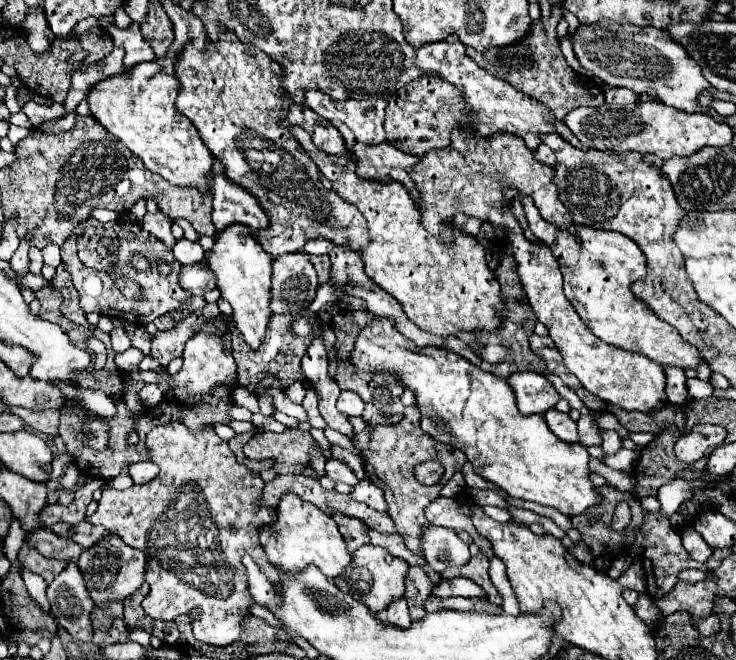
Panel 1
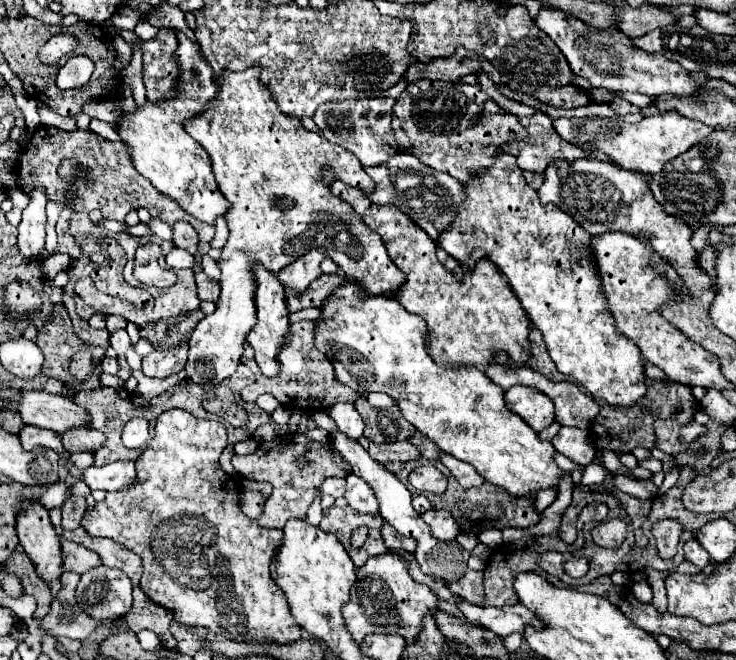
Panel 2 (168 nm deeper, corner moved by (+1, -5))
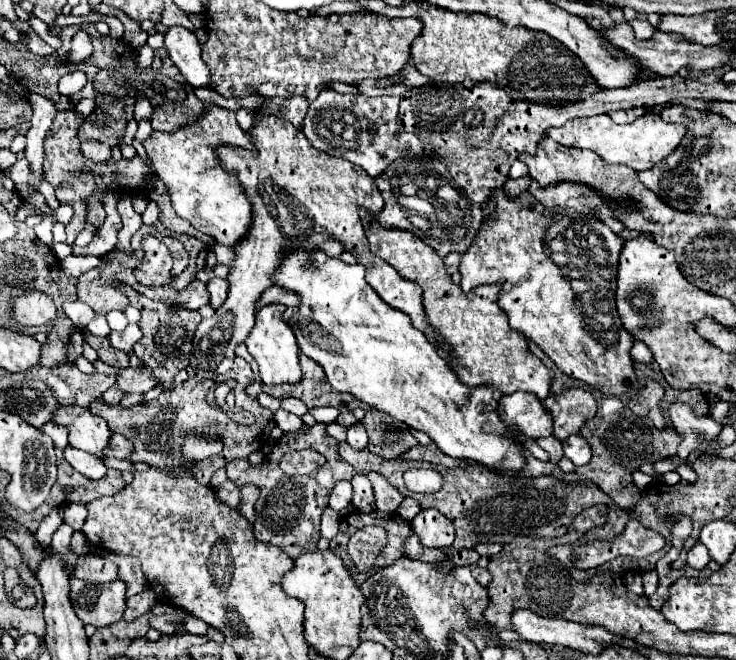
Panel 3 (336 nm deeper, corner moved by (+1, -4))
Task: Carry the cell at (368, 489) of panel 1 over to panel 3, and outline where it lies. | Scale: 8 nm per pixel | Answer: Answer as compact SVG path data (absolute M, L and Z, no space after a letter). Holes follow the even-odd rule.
M355 475L351 479L351 485L353 485L353 499L351 499L353 507L357 511L371 513L375 509L375 495L373 495L371 481L365 475Z

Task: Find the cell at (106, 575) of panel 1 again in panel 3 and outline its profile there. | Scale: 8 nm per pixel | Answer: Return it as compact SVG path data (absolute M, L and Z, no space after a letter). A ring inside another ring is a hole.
M71 577L69 585L71 585L69 599L75 607L77 617L85 625L105 627L105 625L111 625L123 617L125 591L127 591L123 581L117 579L113 583L93 587L93 585L87 585L85 581L77 579L77 577ZM95 589L99 593L93 593Z

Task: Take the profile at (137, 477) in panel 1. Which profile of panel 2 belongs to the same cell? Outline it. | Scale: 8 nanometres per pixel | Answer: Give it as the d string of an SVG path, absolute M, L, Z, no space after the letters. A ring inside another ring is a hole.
M113 462L107 464L103 468L87 468L83 472L83 480L91 490L123 490L129 488L131 484L137 482L137 472L135 472L135 464L133 462Z

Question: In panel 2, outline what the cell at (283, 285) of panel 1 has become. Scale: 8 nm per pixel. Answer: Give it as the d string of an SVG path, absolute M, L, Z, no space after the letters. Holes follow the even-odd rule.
M309 250L299 260L291 262L287 268L283 268L283 272L279 272L277 278L283 286L293 288L295 292L305 292L309 288L309 284L323 274L319 268L323 258L325 258L325 254L321 254L319 250Z

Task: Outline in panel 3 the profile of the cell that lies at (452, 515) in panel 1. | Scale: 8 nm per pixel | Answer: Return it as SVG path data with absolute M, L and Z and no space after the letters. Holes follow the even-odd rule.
M435 509L419 511L417 517L411 521L411 527L413 527L415 535L419 535L423 545L429 549L449 547L455 537L453 523Z

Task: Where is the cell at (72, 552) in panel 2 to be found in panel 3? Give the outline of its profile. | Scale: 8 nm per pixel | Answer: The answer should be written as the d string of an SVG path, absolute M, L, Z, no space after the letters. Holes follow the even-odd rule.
M83 555L73 575L89 583L111 583L117 579L117 565L99 555Z

